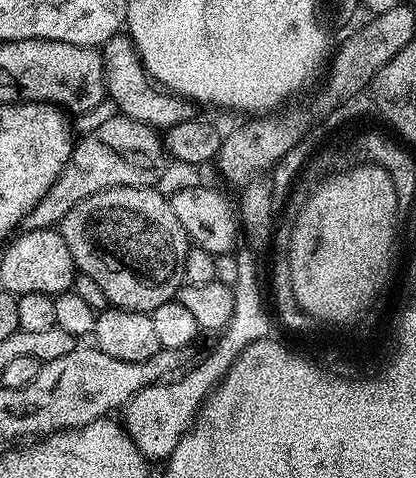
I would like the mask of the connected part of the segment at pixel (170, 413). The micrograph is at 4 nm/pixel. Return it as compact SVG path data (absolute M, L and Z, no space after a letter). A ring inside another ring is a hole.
M246 253L241 254L242 273L236 271L236 283L232 286L232 319L225 329L221 330L219 337L222 338L211 347L210 354L203 361L196 362L183 377L163 379L144 387L124 406L124 428L136 443L138 450L148 459L169 458L182 437L191 431L204 402L214 393L215 386L225 377L234 360L252 343L265 341L271 336L270 317L266 314L266 305L262 302L262 289L258 286L260 269L250 269L250 257L246 257Z

